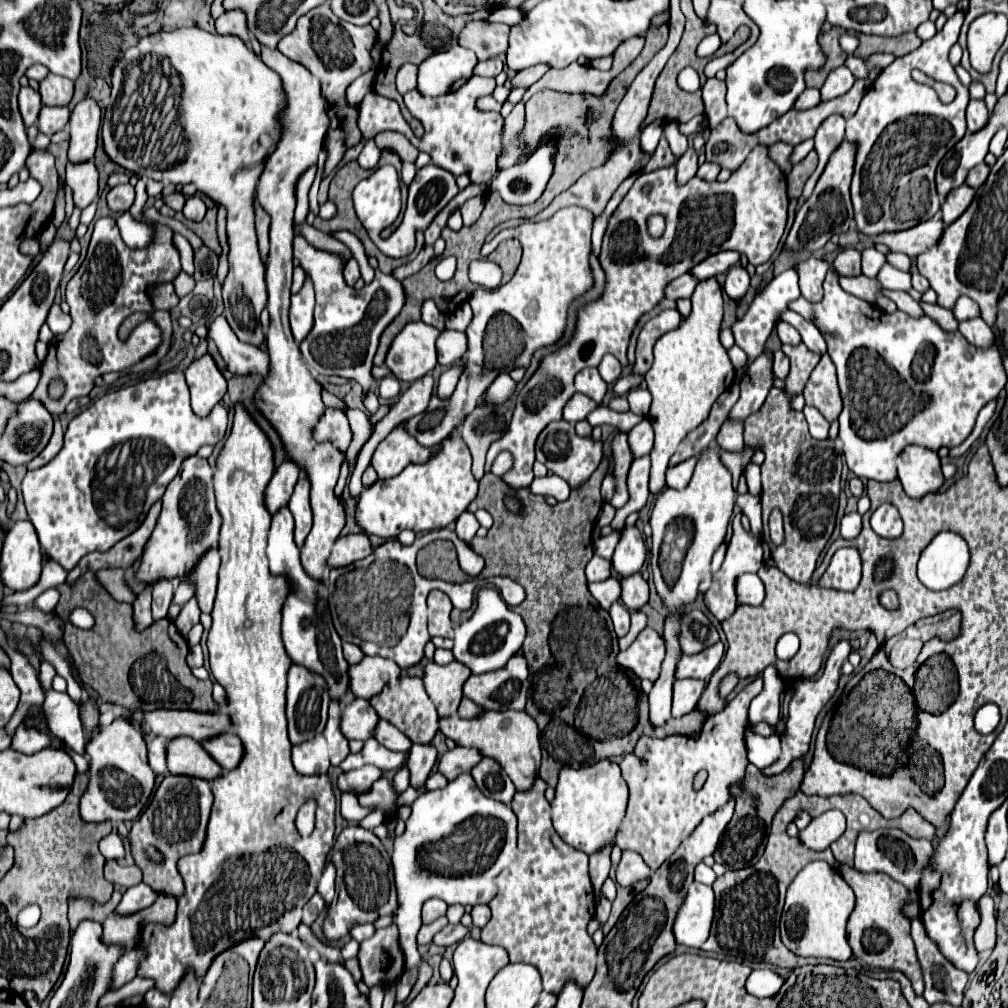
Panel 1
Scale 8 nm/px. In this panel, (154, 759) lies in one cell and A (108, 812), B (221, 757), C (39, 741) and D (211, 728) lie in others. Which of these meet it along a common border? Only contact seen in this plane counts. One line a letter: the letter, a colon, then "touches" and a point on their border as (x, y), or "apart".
A: touches (147, 762)
B: apart
C: apart
D: touches (159, 736)

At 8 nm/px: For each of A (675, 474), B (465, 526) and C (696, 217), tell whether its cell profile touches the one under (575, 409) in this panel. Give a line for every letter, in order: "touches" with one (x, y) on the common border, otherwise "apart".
A: apart
B: apart
C: touches (566, 404)

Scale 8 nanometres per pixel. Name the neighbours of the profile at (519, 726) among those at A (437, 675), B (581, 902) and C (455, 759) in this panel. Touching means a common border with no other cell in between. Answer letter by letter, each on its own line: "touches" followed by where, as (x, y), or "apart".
A: touches (448, 716)
B: touches (528, 788)
C: touches (472, 748)

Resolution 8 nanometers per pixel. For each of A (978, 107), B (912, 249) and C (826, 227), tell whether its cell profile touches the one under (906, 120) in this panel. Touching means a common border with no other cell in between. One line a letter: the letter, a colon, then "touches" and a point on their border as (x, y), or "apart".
A: touches (965, 115)
B: touches (893, 231)
C: touches (852, 176)

